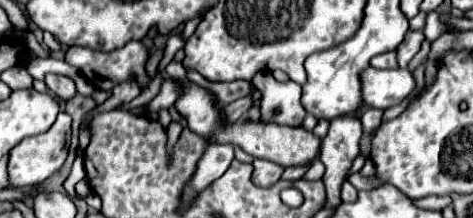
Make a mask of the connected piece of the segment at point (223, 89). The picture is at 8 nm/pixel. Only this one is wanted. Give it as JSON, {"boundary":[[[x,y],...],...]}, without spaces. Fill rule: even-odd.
{"boundary":[[[188,69],[188,79],[190,79],[192,83],[196,83],[196,85],[200,85],[200,87],[208,89],[208,91],[212,91],[212,93],[218,97],[218,101],[222,101],[222,105],[226,105],[226,103],[232,103],[232,101],[236,101],[236,99],[240,99],[240,97],[246,97],[246,95],[250,93],[250,89],[252,89],[250,81],[210,83],[210,81],[202,79],[198,73],[192,73],[190,69]]]}

